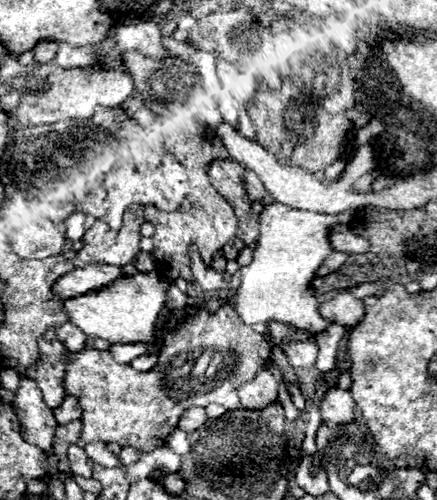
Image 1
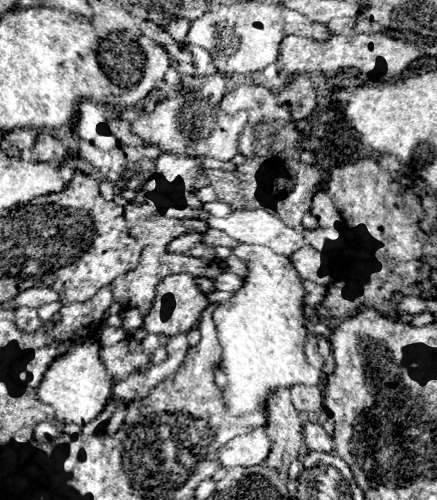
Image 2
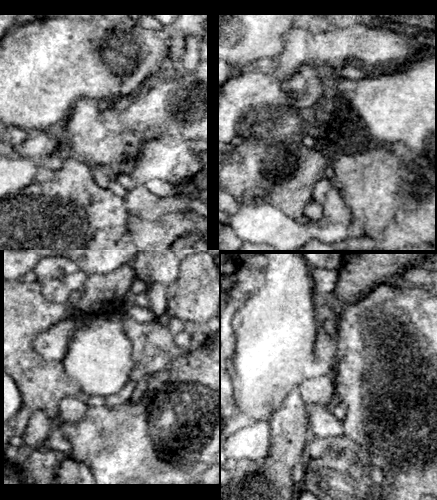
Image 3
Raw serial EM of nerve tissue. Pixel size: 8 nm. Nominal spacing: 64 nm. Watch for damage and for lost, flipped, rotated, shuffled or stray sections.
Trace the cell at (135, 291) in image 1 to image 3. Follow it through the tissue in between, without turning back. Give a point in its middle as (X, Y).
(99, 358)

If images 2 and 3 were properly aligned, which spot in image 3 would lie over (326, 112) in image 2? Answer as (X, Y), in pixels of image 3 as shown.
(332, 101)

